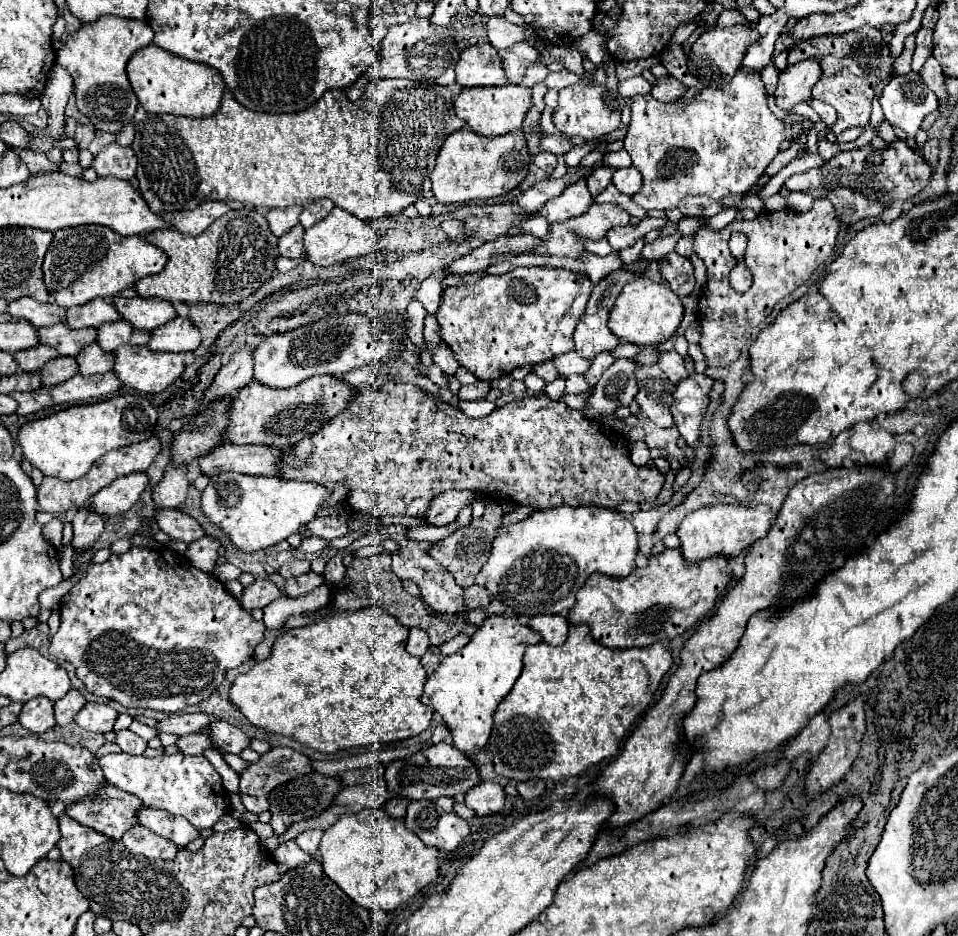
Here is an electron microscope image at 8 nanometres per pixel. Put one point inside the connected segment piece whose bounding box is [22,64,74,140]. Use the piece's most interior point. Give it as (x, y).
(55, 97)

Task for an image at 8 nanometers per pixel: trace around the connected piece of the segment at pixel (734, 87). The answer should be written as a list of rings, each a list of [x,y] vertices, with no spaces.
[[[740,68],[736,76],[724,86],[724,90],[704,88],[696,94],[694,102],[682,108],[678,102],[662,104],[652,98],[652,94],[632,98],[632,122],[624,138],[624,148],[632,156],[632,166],[643,177],[642,190],[634,194],[634,202],[644,210],[668,210],[676,208],[684,196],[708,196],[722,200],[726,196],[736,196],[746,192],[758,176],[764,174],[772,158],[778,154],[780,144],[788,136],[796,136],[802,130],[810,130],[812,122],[802,120],[800,124],[782,124],[766,104],[766,88],[758,72]]]

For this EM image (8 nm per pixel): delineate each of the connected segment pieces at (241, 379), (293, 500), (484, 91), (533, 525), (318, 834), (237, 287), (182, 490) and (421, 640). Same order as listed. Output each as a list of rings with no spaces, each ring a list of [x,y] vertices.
[[[238,350],[234,352],[228,366],[220,368],[214,382],[204,392],[204,402],[214,402],[226,396],[236,396],[252,380],[252,352]]]
[[[224,472],[210,478],[210,484],[202,492],[202,512],[212,524],[224,530],[232,546],[240,552],[252,554],[286,540],[290,534],[298,532],[300,524],[314,520],[328,494],[328,488],[314,482],[286,482],[278,476],[244,476]]]
[[[498,86],[498,88],[470,88],[462,90],[454,100],[456,114],[468,124],[468,128],[480,136],[504,136],[508,132],[522,130],[526,112],[532,108],[532,90],[526,86]]]
[[[556,506],[552,510],[536,510],[530,518],[522,522],[514,522],[508,526],[500,526],[496,538],[492,542],[490,558],[484,568],[476,576],[476,584],[484,586],[490,596],[498,596],[508,612],[518,616],[534,616],[534,614],[560,614],[566,616],[568,610],[576,602],[576,592],[584,586],[586,578],[594,572],[626,578],[636,566],[634,558],[638,554],[638,536],[630,520],[622,514],[600,508],[600,506]]]
[[[304,830],[302,834],[298,834],[296,838],[294,838],[294,842],[304,850],[304,852],[308,852],[308,854],[318,854],[318,842],[320,842],[320,838],[322,838],[322,830]]]
[[[252,206],[224,214],[200,236],[186,236],[176,228],[166,228],[146,234],[146,240],[164,250],[168,262],[160,274],[140,278],[134,290],[138,296],[158,296],[168,302],[240,302],[274,276],[278,260],[278,238],[268,230],[264,214]]]
[[[168,464],[162,480],[152,488],[152,500],[156,508],[178,508],[186,500],[188,484],[186,466]]]
[[[412,628],[410,630],[410,638],[408,638],[408,644],[406,644],[406,650],[412,654],[412,656],[424,656],[426,650],[428,650],[430,642],[428,642],[428,636],[424,634],[424,630],[420,628]]]

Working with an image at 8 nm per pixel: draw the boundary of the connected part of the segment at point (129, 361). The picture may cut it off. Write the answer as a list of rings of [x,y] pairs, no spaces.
[[[120,346],[116,350],[114,374],[124,386],[156,394],[166,390],[186,370],[184,354],[152,352],[146,346]]]

